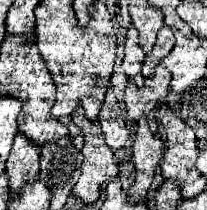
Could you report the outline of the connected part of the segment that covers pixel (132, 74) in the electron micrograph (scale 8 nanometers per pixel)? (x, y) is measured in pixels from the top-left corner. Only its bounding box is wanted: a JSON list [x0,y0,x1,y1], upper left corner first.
[123,26,145,86]

